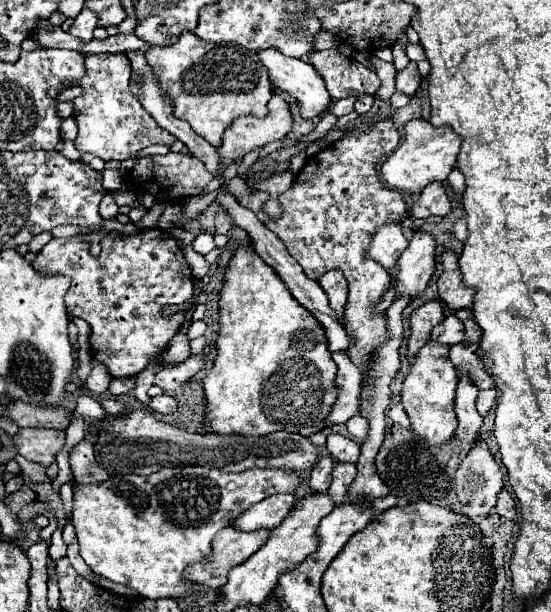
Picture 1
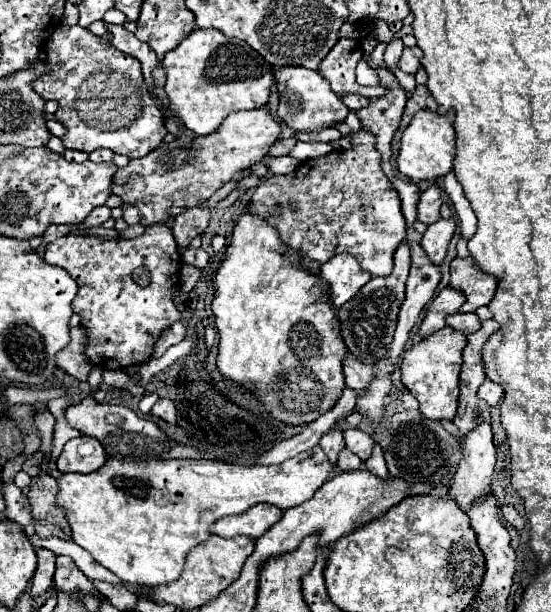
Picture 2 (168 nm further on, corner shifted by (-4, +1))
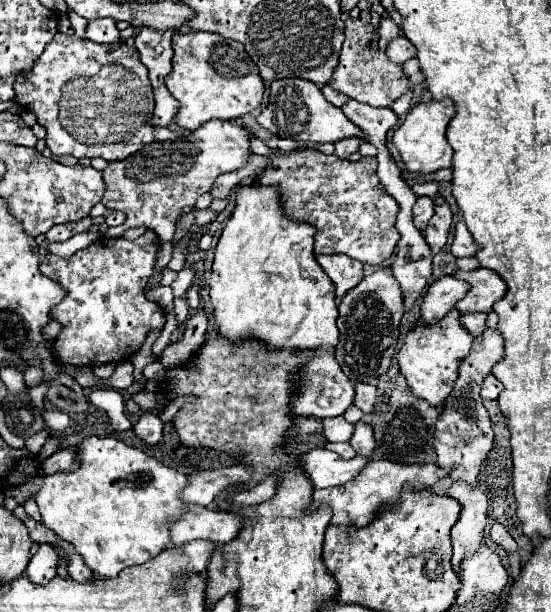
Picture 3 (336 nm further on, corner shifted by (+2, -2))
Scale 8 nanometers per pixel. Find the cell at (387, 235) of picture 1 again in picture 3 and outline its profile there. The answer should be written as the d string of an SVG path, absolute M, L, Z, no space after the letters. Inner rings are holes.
M378 269L374 275L362 279L352 291L346 293L346 299L338 305L338 329L340 341L336 345L336 359L344 375L352 383L370 383L388 371L394 349L398 343L398 325L404 315L402 291L396 283L390 269Z

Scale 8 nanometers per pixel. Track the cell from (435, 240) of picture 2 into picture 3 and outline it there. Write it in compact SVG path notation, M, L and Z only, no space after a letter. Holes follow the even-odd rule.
M436 197L434 199L434 205L436 205L436 211L424 231L424 239L430 247L438 247L442 249L446 245L446 239L450 235L450 227L452 227L452 209L450 205L446 203L444 197Z

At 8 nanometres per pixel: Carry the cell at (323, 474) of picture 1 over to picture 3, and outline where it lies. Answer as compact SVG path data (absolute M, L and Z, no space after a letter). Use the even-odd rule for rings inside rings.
M342 415L340 417L328 417L324 423L324 435L328 441L350 441L354 425L348 423Z

